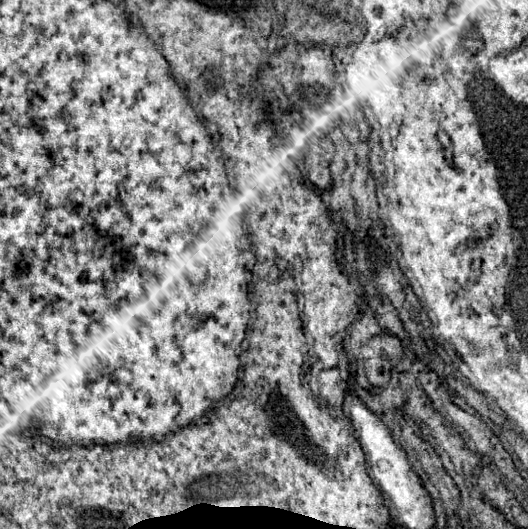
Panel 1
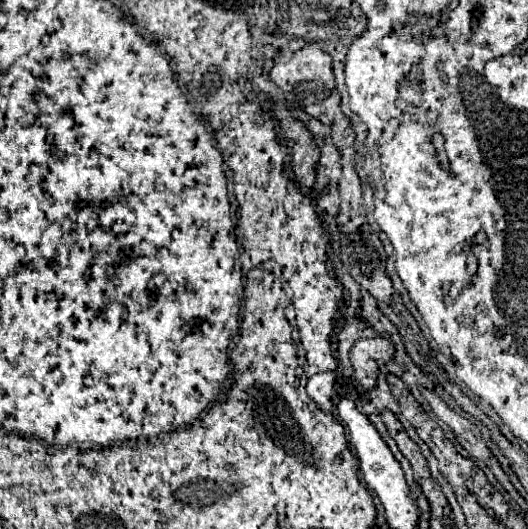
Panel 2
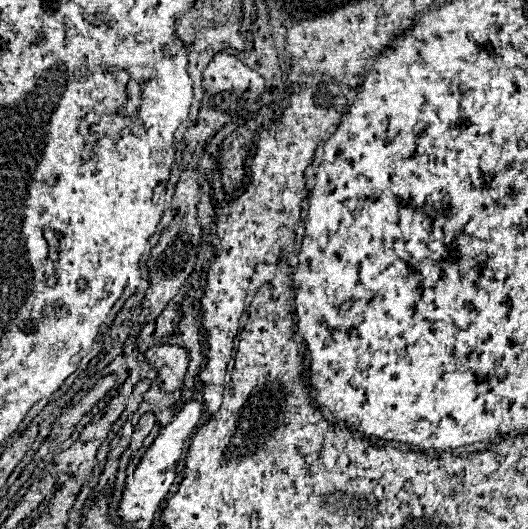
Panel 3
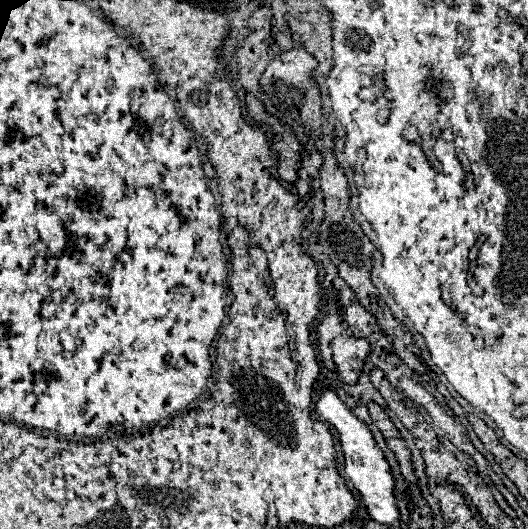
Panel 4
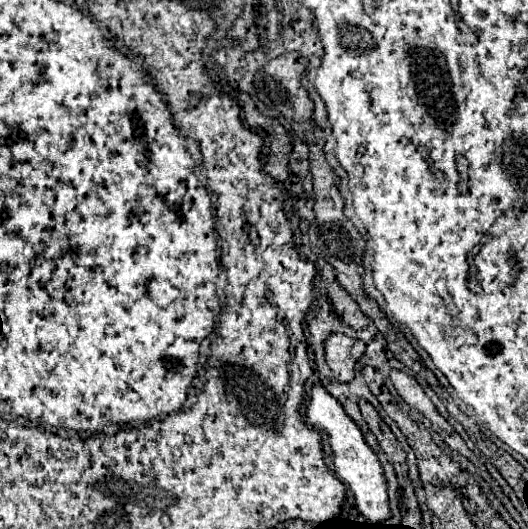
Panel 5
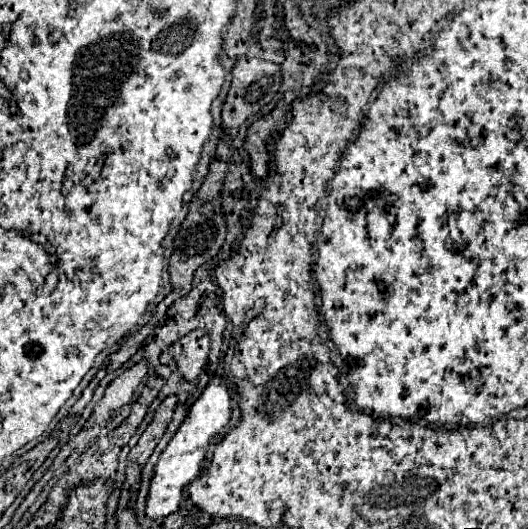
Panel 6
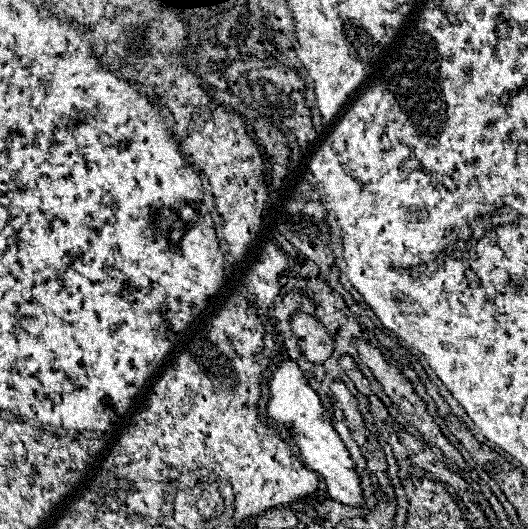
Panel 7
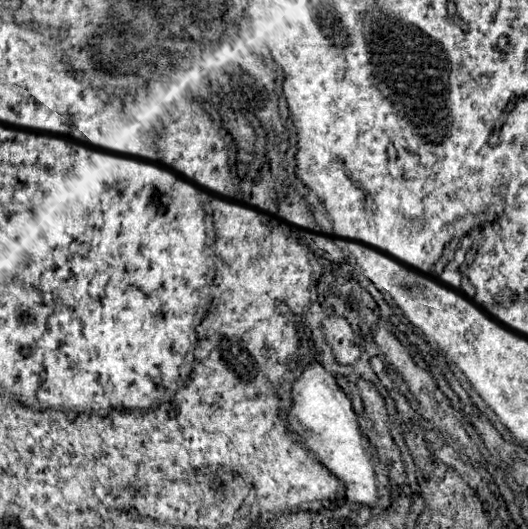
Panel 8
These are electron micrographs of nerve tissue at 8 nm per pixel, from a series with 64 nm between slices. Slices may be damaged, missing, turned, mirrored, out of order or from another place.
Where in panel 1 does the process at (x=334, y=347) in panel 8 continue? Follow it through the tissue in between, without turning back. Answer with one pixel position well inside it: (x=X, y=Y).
(x=381, y=353)

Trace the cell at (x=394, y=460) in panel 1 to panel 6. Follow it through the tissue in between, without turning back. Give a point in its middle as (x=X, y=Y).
(x=181, y=462)

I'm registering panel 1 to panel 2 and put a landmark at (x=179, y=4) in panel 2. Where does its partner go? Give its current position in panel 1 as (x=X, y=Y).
(x=175, y=8)

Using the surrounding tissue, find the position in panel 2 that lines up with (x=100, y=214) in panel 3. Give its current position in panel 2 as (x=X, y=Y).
(x=426, y=222)

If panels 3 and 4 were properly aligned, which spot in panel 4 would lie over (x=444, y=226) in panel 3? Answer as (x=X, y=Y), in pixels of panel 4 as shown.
(x=84, y=218)

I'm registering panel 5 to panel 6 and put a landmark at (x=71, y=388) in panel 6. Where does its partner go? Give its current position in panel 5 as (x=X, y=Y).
(x=456, y=388)

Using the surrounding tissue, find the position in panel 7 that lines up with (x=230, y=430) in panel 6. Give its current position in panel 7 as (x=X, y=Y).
(x=282, y=419)

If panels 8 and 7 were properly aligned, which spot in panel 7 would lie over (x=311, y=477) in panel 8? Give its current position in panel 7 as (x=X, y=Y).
(x=284, y=470)

